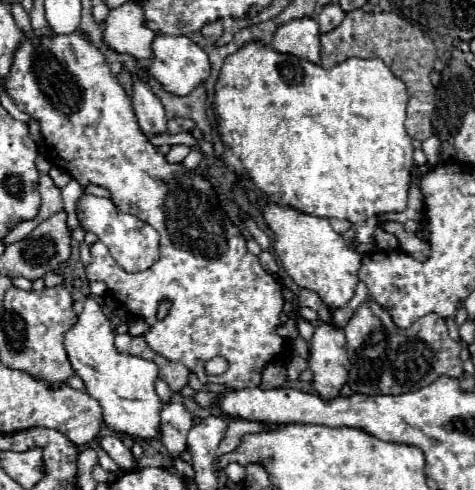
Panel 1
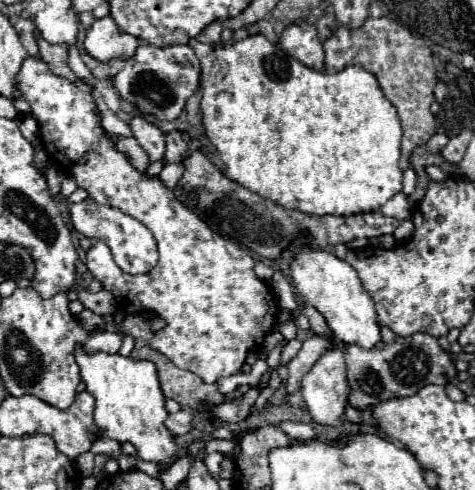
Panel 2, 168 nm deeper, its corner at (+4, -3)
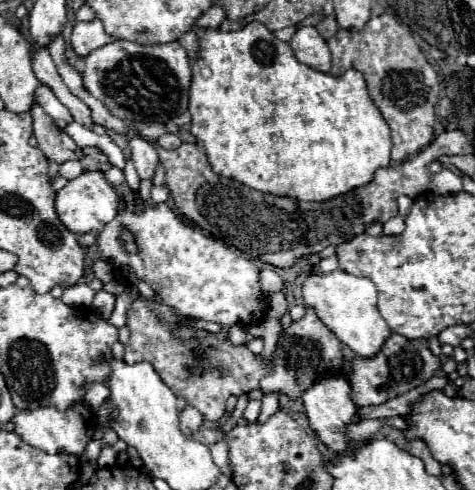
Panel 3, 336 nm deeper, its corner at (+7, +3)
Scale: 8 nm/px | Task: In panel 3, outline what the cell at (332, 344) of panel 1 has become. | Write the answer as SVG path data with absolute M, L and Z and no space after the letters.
M343 375L325 377L325 379L317 381L311 389L307 389L301 399L305 405L305 415L309 419L309 427L315 431L317 439L323 441L331 451L343 453L351 441L347 437L345 429L351 425L351 419L357 411L357 405L351 401L351 387L349 387L347 379Z

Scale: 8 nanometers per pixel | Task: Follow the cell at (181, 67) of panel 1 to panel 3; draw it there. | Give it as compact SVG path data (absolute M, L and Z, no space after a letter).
M113 41L89 53L79 73L85 89L123 121L165 123L187 111L191 67L187 51L177 41L165 45Z

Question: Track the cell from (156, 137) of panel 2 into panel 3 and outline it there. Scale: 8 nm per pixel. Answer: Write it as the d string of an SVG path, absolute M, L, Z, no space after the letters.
M131 137L129 149L131 149L131 161L133 161L139 177L141 179L153 179L155 169L159 165L159 157L157 157L155 147L141 137Z

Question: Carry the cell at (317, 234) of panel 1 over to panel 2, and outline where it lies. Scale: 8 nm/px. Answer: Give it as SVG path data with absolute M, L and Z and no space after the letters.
M306 245L294 255L294 261L290 265L290 275L304 303L318 309L324 315L336 339L340 339L342 343L360 345L364 349L370 349L380 341L380 327L378 327L374 303L370 295L364 291L350 263L340 261L330 251L322 251Z

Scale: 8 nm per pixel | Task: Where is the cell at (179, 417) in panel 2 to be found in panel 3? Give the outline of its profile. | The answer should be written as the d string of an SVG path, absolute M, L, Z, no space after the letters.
M185 407L179 417L181 417L181 431L183 431L185 435L195 433L195 431L201 427L201 423L203 423L201 413L199 413L197 409L193 409L193 407Z

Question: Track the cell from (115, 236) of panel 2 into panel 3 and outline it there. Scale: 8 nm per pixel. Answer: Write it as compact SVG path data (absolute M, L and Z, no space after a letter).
M83 171L79 177L69 179L63 189L57 191L55 211L61 223L73 233L99 233L117 213L117 191L101 171Z

